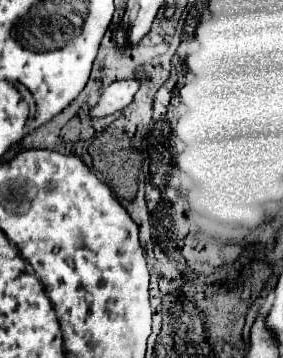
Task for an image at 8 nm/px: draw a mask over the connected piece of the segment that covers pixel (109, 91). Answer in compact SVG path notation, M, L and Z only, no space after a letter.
M138 80L112 82L110 86L106 86L102 90L98 100L90 106L90 116L92 118L104 118L104 116L110 116L114 112L124 110L132 102L138 86L140 86Z

